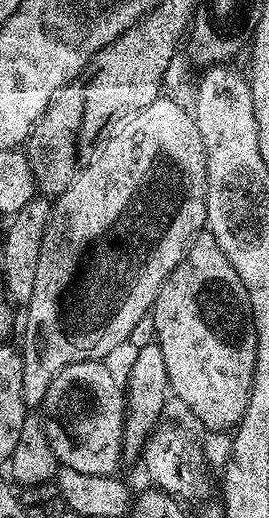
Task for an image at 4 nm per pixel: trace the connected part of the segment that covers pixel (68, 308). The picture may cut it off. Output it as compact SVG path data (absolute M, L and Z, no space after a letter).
M160 95L149 107L134 113L122 122L102 142L103 150L84 164L76 173L73 183L64 193L54 198L53 208L46 222L47 230L44 242L41 243L40 261L37 263L36 282L31 285L32 298L25 306L27 326L23 329L23 401L29 407L42 402L51 386L51 379L63 368L82 361L103 361L118 345L123 345L131 337L131 332L143 321L143 316L150 314L155 307L155 300L161 287L171 278L171 272L182 263L187 256L196 237L204 232L207 224L207 168L205 167L205 147L201 143L201 135L195 126L195 118L174 96Z

